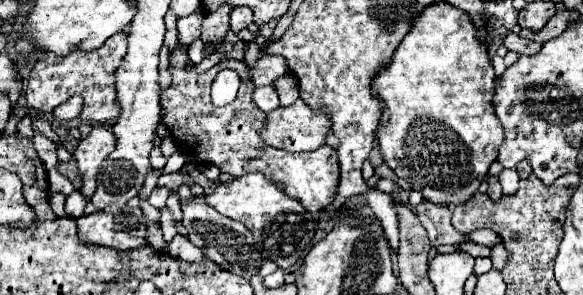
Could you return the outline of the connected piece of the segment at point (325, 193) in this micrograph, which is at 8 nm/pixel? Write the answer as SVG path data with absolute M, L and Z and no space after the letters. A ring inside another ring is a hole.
M178 42L176 50L170 52L168 72L172 76L172 84L162 92L162 122L170 130L178 152L188 156L196 164L212 164L218 166L220 172L228 172L232 176L262 172L270 180L284 184L288 196L298 198L304 208L314 214L314 220L318 220L318 212L334 200L338 188L340 168L338 154L332 146L324 144L316 152L284 152L264 144L260 128L266 120L266 114L260 112L260 108L256 108L252 100L254 84L252 80L248 80L248 66L240 60L226 60L206 70L204 74L198 74L196 66L188 66L188 48ZM228 66L240 74L242 86L232 104L218 108L210 100L210 84L214 76Z

